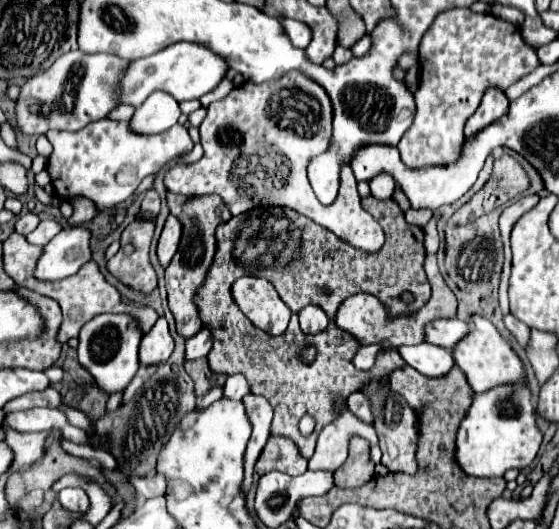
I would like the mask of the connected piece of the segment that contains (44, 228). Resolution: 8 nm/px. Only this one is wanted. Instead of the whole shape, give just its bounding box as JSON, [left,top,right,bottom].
[26,219,62,247]

